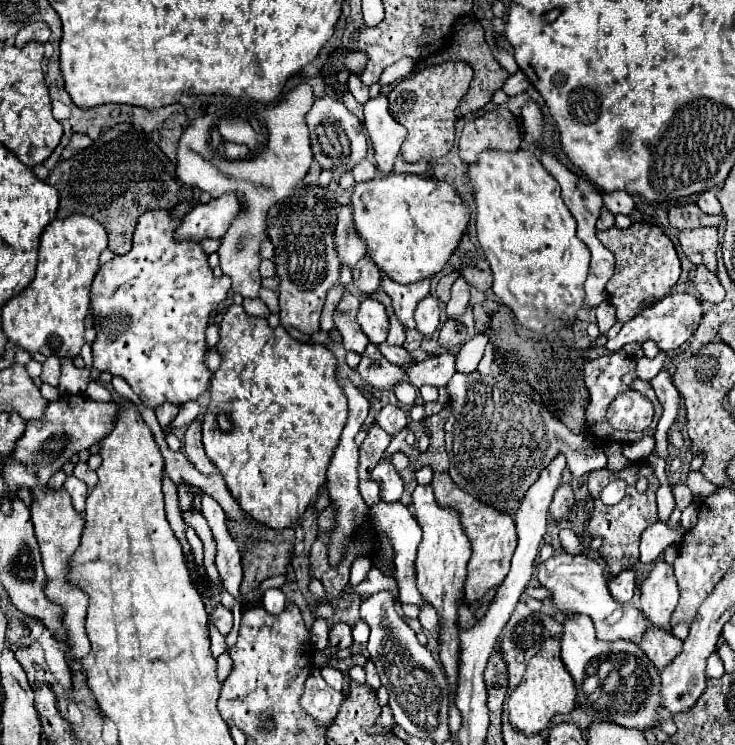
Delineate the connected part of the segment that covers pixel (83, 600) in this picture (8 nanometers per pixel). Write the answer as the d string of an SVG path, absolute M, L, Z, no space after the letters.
M35 488L33 492L33 504L31 504L31 520L35 526L35 536L39 542L39 550L43 556L43 570L47 576L45 582L45 596L47 600L51 600L53 604L59 604L63 608L63 630L65 630L65 638L59 640L63 652L65 652L65 660L69 666L73 666L75 662L81 662L83 656L87 656L87 652L91 650L89 646L89 638L85 634L85 614L87 614L87 600L89 596L77 588L69 584L69 568L71 568L71 556L77 552L79 544L81 544L81 536L83 536L83 524L85 518L75 512L69 494L61 488L57 492L51 492L49 488Z

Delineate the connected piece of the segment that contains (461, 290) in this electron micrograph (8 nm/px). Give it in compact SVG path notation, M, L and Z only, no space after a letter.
M459 278L453 288L451 288L451 300L445 304L445 312L447 312L447 318L459 318L461 314L465 314L467 306L469 306L469 300L471 300L471 292L469 292L469 284Z

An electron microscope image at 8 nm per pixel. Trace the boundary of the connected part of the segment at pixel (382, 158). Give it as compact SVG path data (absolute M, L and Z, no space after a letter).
M379 94L377 98L369 98L365 104L365 128L369 132L377 168L381 172L391 172L395 158L399 154L401 142L405 138L405 128L393 120L389 114L387 96Z

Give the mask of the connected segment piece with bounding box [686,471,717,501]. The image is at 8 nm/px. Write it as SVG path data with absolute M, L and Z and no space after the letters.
M690 471L688 473L686 484L693 492L693 496L697 501L704 500L706 497L714 493L717 488L714 484L705 479L700 471Z

